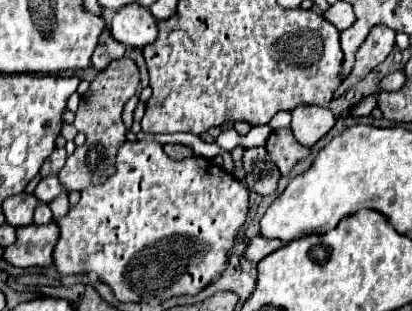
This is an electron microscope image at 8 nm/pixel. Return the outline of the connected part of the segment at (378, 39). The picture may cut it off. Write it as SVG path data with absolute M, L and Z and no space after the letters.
M376 26L374 30L370 30L370 34L366 36L366 40L362 42L362 46L356 52L356 64L352 68L352 74L338 86L332 100L342 96L356 82L364 80L380 62L386 60L386 56L394 48L394 36L396 36L396 32L386 26Z

